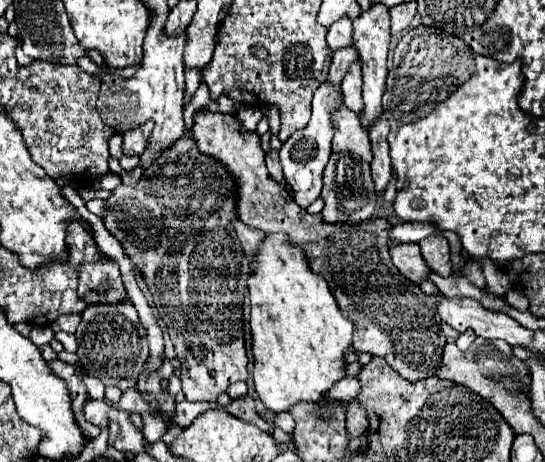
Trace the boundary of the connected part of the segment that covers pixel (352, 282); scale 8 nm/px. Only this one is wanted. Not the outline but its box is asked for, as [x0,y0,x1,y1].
[192,109,446,381]

